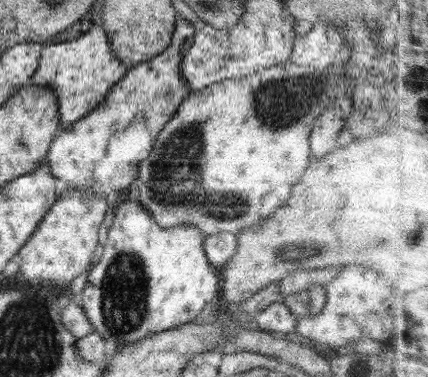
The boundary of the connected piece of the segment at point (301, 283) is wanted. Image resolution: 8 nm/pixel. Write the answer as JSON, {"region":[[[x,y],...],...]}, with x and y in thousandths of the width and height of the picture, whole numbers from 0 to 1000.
{"region":[[[801,706],[757,708],[755,714],[703,714],[675,724],[654,745],[657,798],[668,782],[703,775],[727,756],[764,761]]]}

